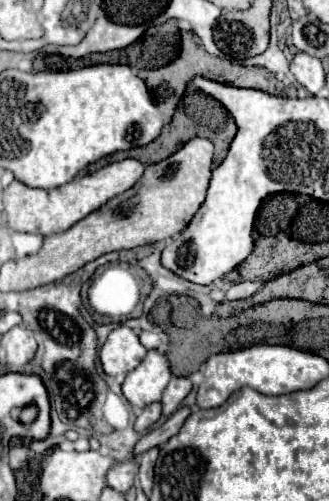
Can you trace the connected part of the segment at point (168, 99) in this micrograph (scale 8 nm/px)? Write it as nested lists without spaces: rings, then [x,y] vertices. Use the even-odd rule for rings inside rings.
[[[181,31],[181,39],[189,39],[189,49],[185,53],[181,51],[181,55],[175,61],[171,61],[165,67],[159,67],[159,69],[141,69],[139,71],[139,77],[149,87],[151,99],[159,107],[159,111],[163,113],[163,121],[165,123],[171,121],[171,117],[175,113],[175,107],[177,107],[177,103],[181,101],[181,97],[185,93],[185,85],[195,75],[203,75],[207,79],[213,79],[213,81],[219,81],[219,83],[229,83],[229,85],[235,85],[235,87],[261,87],[261,91],[265,91],[265,93],[275,93],[277,77],[271,71],[267,71],[265,67],[245,67],[245,65],[231,63],[231,61],[221,59],[221,57],[209,55],[203,49],[199,37],[195,33],[191,33],[191,31]]]

